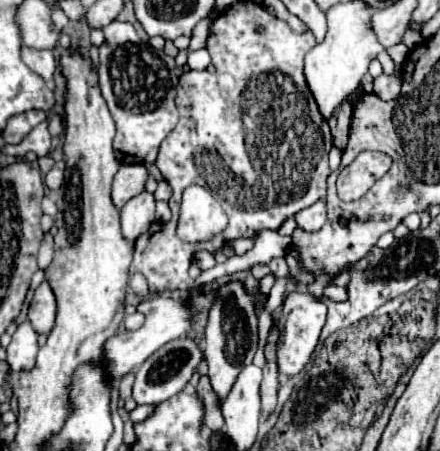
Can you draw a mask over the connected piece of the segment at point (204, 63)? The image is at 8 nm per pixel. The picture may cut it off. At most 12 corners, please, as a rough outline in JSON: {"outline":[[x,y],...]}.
{"outline":[[205,48],[189,52],[191,70],[205,70],[211,58]]}

